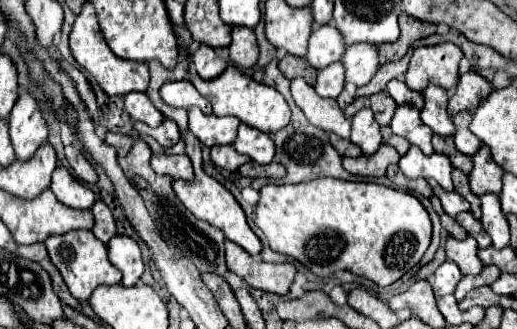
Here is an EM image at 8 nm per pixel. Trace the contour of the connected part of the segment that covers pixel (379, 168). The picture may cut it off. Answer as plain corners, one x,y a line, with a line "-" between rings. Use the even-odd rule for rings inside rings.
381,145
373,155
361,157
343,157
343,167
359,177
381,177
391,163
399,161
399,153
391,145

